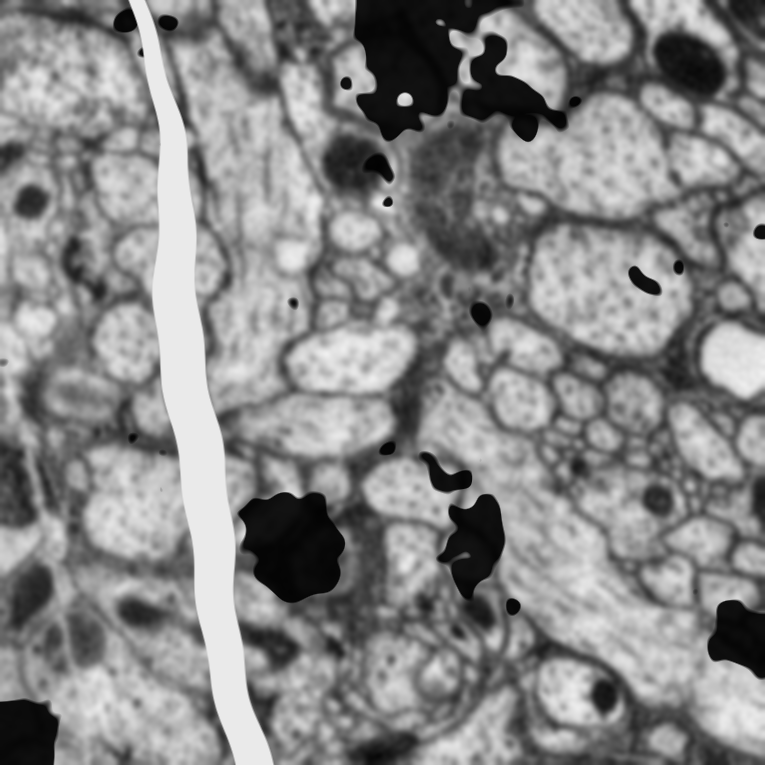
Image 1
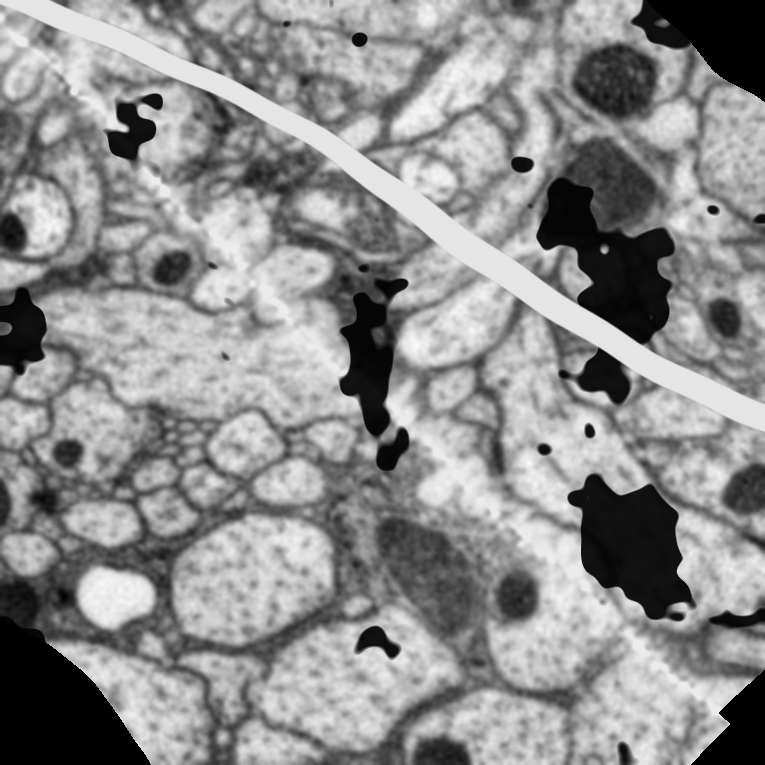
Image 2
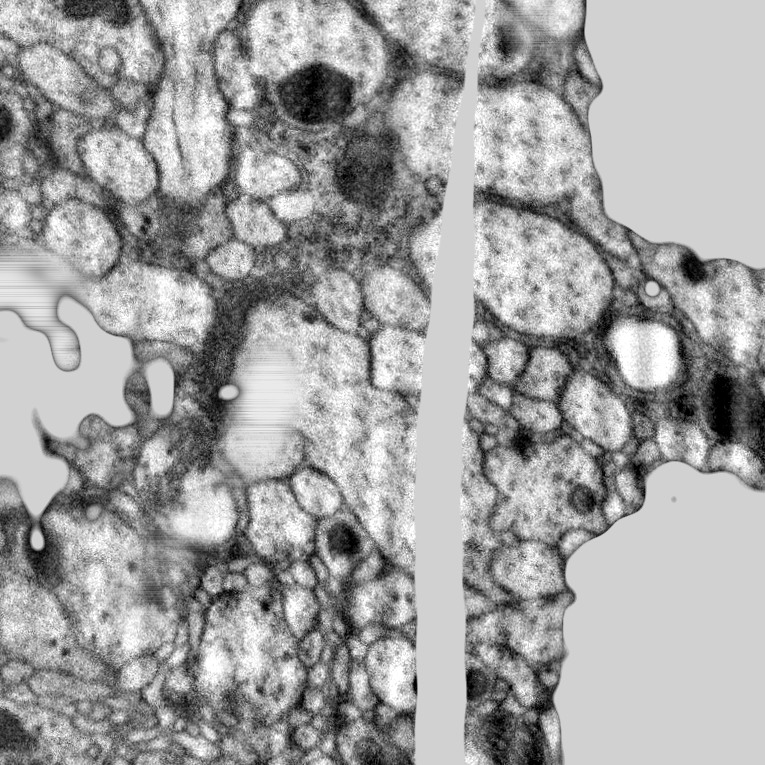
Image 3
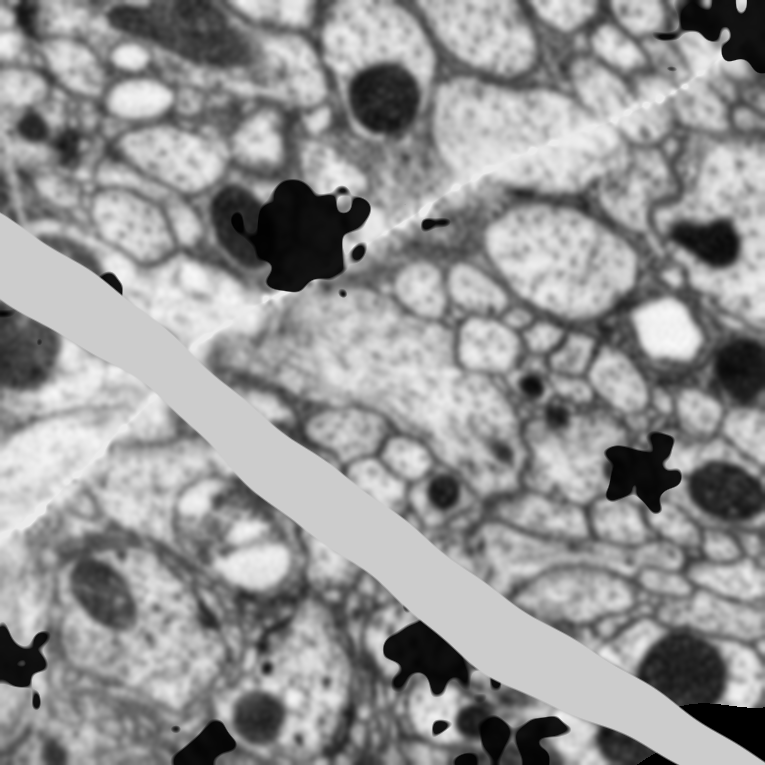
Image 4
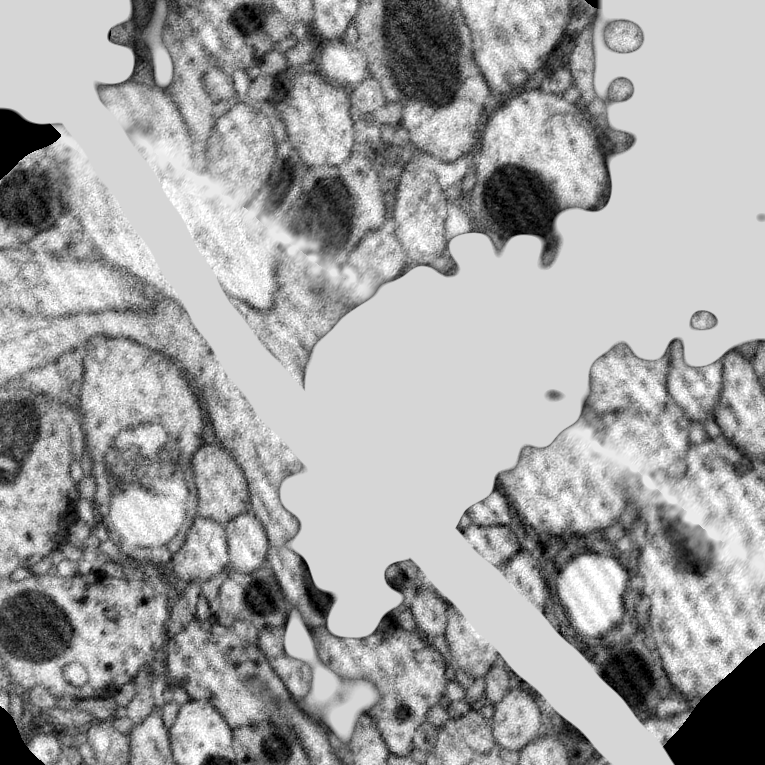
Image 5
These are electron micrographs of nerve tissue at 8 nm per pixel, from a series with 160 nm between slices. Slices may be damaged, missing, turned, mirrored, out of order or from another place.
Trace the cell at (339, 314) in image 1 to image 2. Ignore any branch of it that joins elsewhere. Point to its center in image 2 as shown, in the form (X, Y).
(446, 388)

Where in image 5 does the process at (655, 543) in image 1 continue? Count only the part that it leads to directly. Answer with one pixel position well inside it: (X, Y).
(392, 676)

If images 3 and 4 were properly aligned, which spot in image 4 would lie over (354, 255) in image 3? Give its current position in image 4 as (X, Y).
(446, 261)

